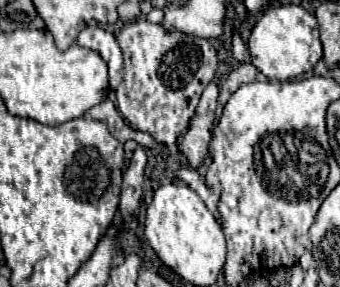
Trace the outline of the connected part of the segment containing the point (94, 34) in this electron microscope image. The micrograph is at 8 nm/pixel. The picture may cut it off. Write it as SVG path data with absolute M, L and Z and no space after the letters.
M90 24L78 34L78 44L84 48L96 50L106 60L108 74L110 74L110 86L114 90L122 80L122 52L120 52L120 46L114 34L96 24Z

